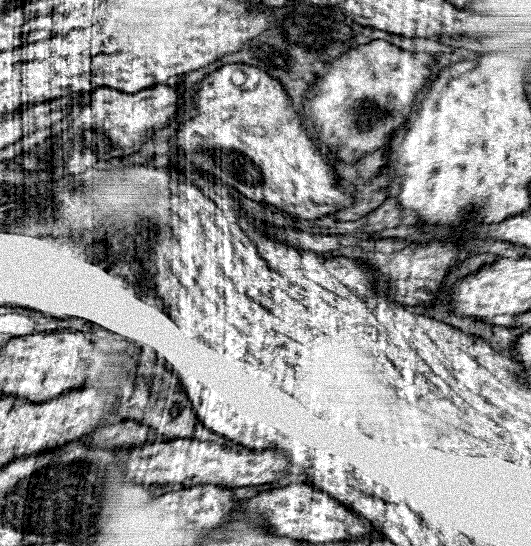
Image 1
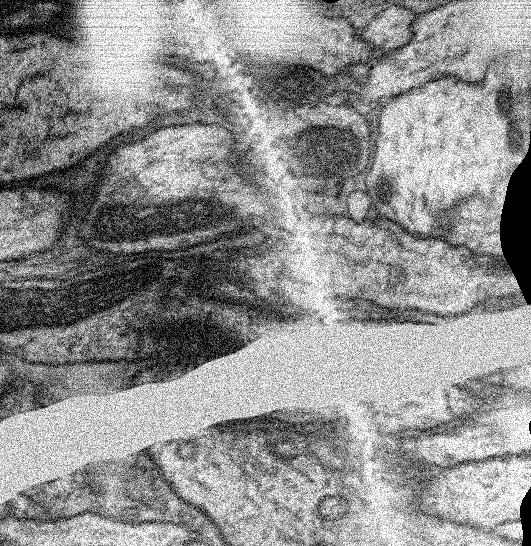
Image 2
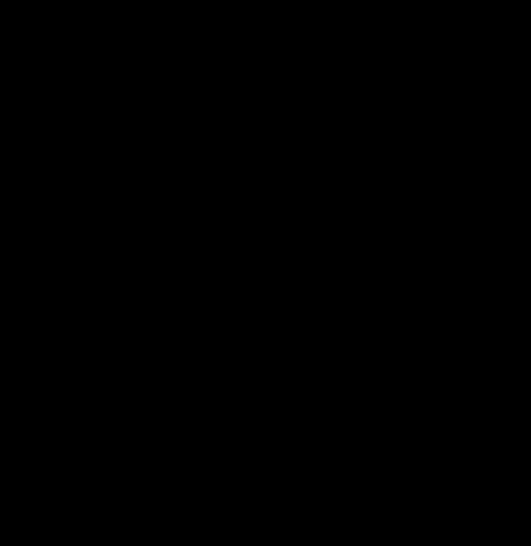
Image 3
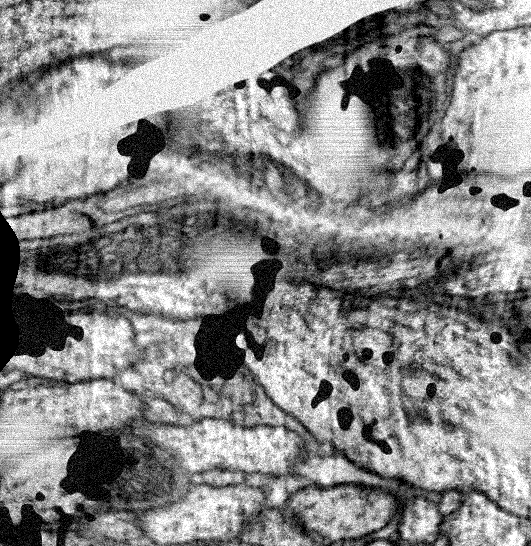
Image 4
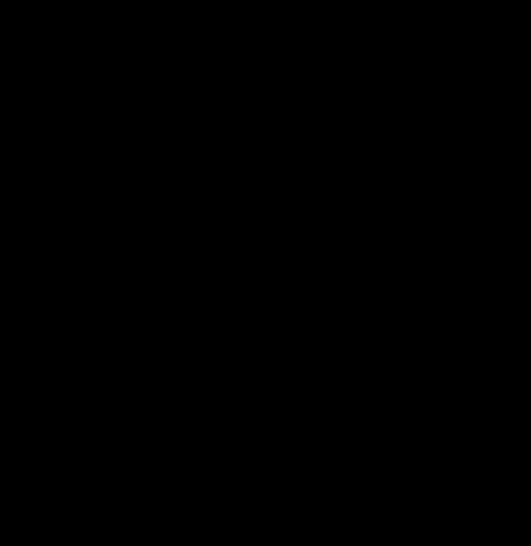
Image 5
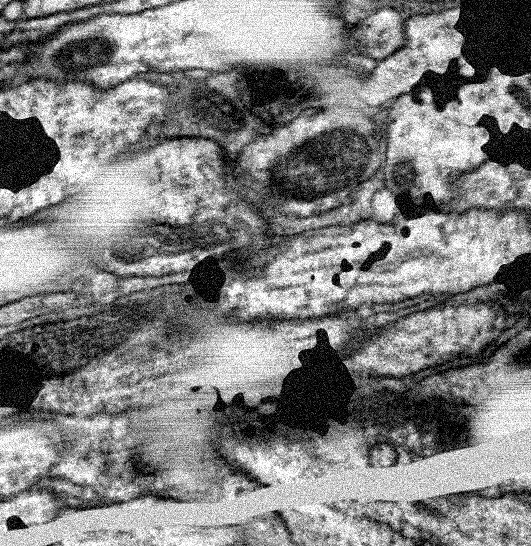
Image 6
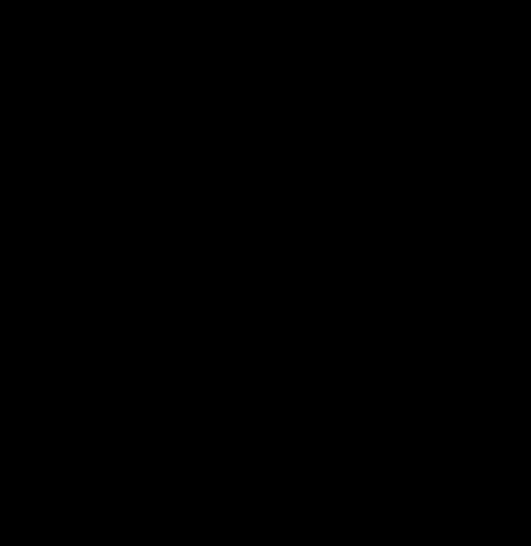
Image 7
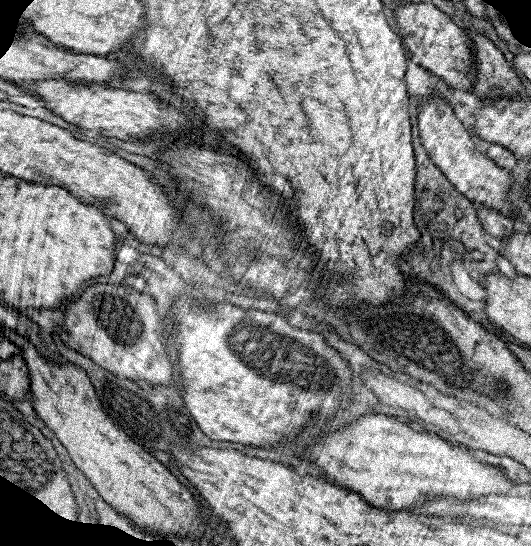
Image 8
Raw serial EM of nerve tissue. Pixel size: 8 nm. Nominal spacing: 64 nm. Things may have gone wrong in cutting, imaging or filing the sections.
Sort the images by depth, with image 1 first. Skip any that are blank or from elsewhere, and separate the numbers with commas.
1, 8, 4, 2, 6

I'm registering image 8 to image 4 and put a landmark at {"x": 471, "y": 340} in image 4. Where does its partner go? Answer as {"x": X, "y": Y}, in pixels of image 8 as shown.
{"x": 203, "y": 60}

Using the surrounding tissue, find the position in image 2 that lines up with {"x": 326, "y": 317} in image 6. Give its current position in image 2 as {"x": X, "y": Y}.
{"x": 287, "y": 320}

